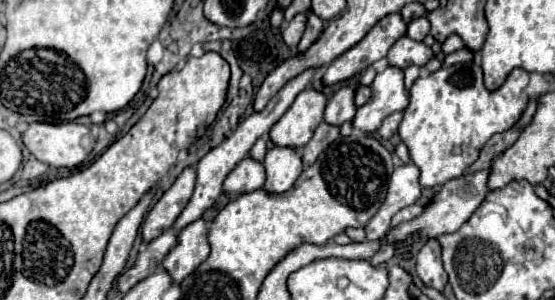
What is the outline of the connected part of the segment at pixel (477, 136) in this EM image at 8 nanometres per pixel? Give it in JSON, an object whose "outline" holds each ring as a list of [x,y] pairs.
{"outline":[[[479,62],[443,66],[429,76],[417,78],[409,90],[409,106],[399,126],[399,136],[421,170],[421,186],[435,188],[461,176],[477,160],[483,144],[493,134],[509,130],[527,106],[527,82],[529,72],[515,68],[501,88],[489,92],[483,84]]]}

